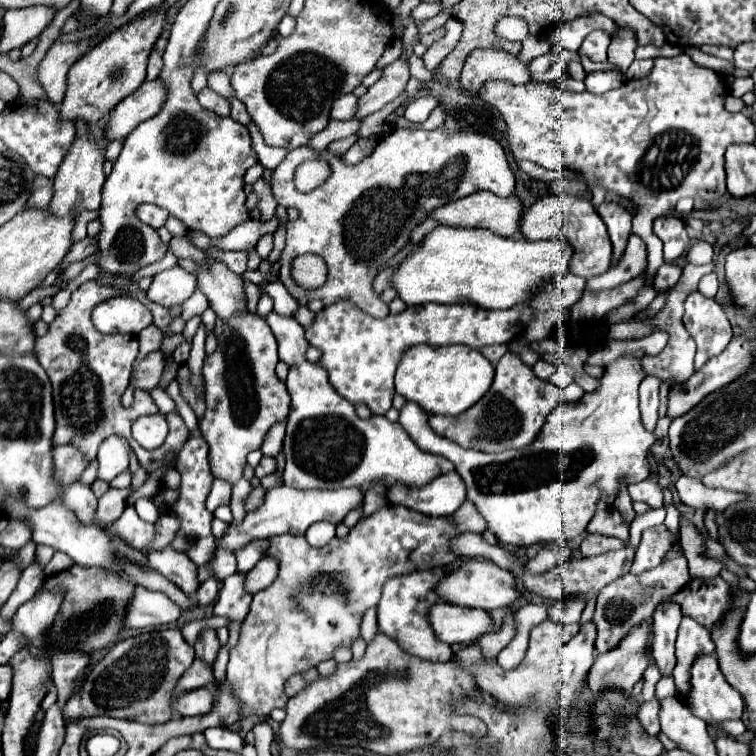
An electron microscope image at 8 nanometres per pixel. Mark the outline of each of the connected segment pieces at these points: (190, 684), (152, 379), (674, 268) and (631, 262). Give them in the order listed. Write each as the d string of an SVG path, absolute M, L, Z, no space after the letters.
M195 658L191 668L179 678L177 688L175 688L175 696L183 694L183 692L189 692L189 690L195 690L195 688L211 686L213 680L215 680L213 678L213 670L207 664L203 664L199 658Z
M159 350L155 352L149 352L135 368L133 368L133 384L135 388L139 390L145 390L149 392L151 388L157 386L161 374L163 374L163 368L165 368L165 358Z
M663 264L659 270L657 270L657 276L655 276L655 288L657 290L665 290L669 286L675 286L677 280L681 278L681 266L679 264Z
M631 236L627 250L619 258L617 266L613 266L609 272L595 276L593 280L587 280L587 290L589 292L599 292L599 290L613 290L637 276L641 276L647 268L647 250L645 242L639 236Z

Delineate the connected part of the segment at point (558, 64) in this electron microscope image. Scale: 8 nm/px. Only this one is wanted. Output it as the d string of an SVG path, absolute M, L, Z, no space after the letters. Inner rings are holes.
M547 52L529 62L529 74L531 74L531 80L535 82L551 84L567 76L567 64L555 52Z

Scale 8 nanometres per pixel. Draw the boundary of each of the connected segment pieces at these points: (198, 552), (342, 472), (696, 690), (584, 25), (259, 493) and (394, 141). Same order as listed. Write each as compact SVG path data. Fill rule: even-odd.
M203 436L199 438L189 438L175 462L175 470L181 474L181 484L179 484L179 498L169 506L169 514L179 518L179 530L171 542L171 548L177 552L185 552L191 562L201 568L205 564L209 564L215 556L215 536L211 532L211 520L213 514L205 508L205 498L211 490L211 482L213 482L213 474L209 468L209 446L203 440Z
M269 312L265 320L279 344L279 358L289 364L285 384L291 394L291 414L287 420L287 436L283 446L283 452L287 454L283 472L285 484L301 490L357 486L367 492L375 480L385 480L387 486L393 482L423 486L435 476L455 470L447 458L423 452L401 424L389 422L385 416L361 420L353 404L343 400L331 388L327 382L327 372L323 372L319 364L305 360L305 350L309 348L305 328L293 316Z
M699 654L689 670L691 674L691 680L689 680L689 692L683 698L685 704L689 704L691 712L705 720L707 724L711 722L723 722L723 720L733 720L733 718L741 718L743 714L743 700L739 696L739 692L735 692L735 688L731 688L723 676L723 672L719 670L719 664L717 664L717 656L709 654Z
M581 16L581 20L571 20L553 27L549 34L549 40L553 44L563 45L574 52L578 51L585 36L593 30L603 30L611 38L617 34L619 26L613 20L607 20L607 16Z
M257 486L249 492L249 496L245 498L245 510L247 512L253 512L255 508L259 508L263 504L263 496L265 496L265 488L263 486Z
M443 126L435 130L413 130L413 128L395 128L389 134L381 136L373 152L363 158L359 164L347 164L341 160L341 156L331 154L329 150L313 150L311 146L297 148L285 156L285 160L273 170L271 188L275 200L285 206L295 206L299 210L299 218L295 222L287 222L287 246L281 254L281 282L285 288L295 296L301 304L307 304L309 300L323 298L325 306L333 304L339 298L349 298L355 302L363 312L383 318L389 314L389 306L379 300L379 294L373 290L375 276L387 266L387 262L405 246L409 244L409 236L413 232L413 224L421 224L429 218L429 212L449 204L457 198L465 198L477 190L489 190L497 196L511 196L515 190L515 176L509 168L505 150L501 144L485 134L479 132L449 132ZM311 158L325 158L331 164L331 176L329 180L319 186L317 190L309 194L301 194L295 190L295 184L291 180L291 172L301 164L301 160ZM301 254L317 254L327 264L327 280L323 286L305 290L303 286L293 282L291 276L291 260Z

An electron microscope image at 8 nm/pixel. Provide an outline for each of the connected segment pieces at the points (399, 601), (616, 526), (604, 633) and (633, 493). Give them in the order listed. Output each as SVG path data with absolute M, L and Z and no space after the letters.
M435 566L429 570L417 570L417 572L389 578L383 584L383 596L381 596L381 602L377 606L379 630L385 636L397 640L405 652L411 652L413 656L419 656L419 658L425 658L431 662L447 662L453 658L451 646L437 640L437 636L431 628L431 622L429 622L431 606L441 602L441 596L437 594L437 584L445 576L447 576L447 568Z
M615 509L598 510L595 513L595 518L591 520L591 524L587 526L587 532L615 536L628 543L630 524L625 522Z
M675 546L671 550L671 560L669 562L659 564L657 568L647 570L639 576L635 576L635 574L621 576L619 580L615 580L615 584L609 584L607 588L603 588L603 592L599 592L597 608L595 608L595 616L593 616L593 624L597 626L597 652L605 654L605 652L611 652L613 648L617 648L617 644L635 626L639 626L645 618L653 616L655 606L663 598L679 592L679 588L683 588L687 582L689 582L687 558L685 558L683 550L679 546Z
M644 480L629 485L628 492L633 501L645 502L653 509L663 507L663 492L658 483Z

